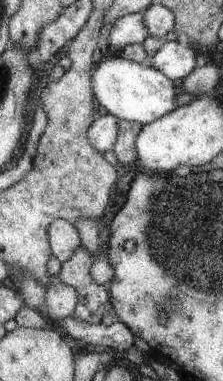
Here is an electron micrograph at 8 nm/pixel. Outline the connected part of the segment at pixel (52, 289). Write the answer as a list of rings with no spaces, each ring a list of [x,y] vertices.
[[[53,280],[51,286],[45,286],[45,306],[49,312],[49,318],[53,322],[59,322],[63,318],[69,318],[77,306],[77,290],[73,286],[61,284],[59,280]]]

